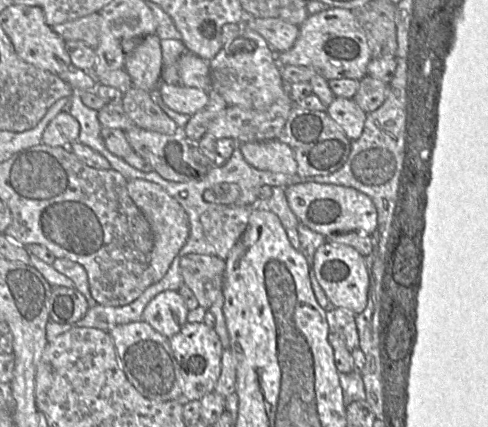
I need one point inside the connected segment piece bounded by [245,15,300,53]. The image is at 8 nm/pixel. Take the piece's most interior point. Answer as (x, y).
(281, 35)

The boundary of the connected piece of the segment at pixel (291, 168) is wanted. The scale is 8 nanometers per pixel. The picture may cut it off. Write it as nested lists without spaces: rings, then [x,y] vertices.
[[[278,139],[241,143],[239,150],[246,162],[258,170],[297,174],[297,162],[292,149]]]

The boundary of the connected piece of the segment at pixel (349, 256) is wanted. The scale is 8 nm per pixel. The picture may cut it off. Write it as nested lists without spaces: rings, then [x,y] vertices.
[[[343,244],[321,245],[314,254],[314,273],[330,302],[354,315],[365,309],[368,303],[369,274],[364,257],[353,247]]]

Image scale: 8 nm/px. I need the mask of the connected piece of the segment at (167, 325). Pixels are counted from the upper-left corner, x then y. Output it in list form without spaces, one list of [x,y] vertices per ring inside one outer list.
[[[163,291],[146,305],[142,320],[169,339],[187,323],[187,308],[178,291]]]

